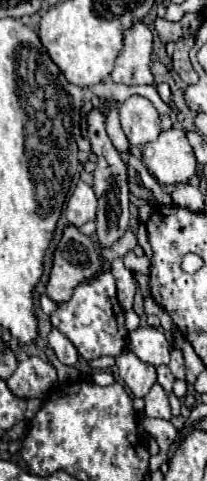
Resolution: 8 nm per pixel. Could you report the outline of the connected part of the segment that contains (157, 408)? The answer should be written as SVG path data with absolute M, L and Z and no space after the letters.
M154 384L152 390L144 398L146 402L146 416L148 418L162 418L162 420L172 420L170 404L168 404L168 394L160 388L160 384Z

